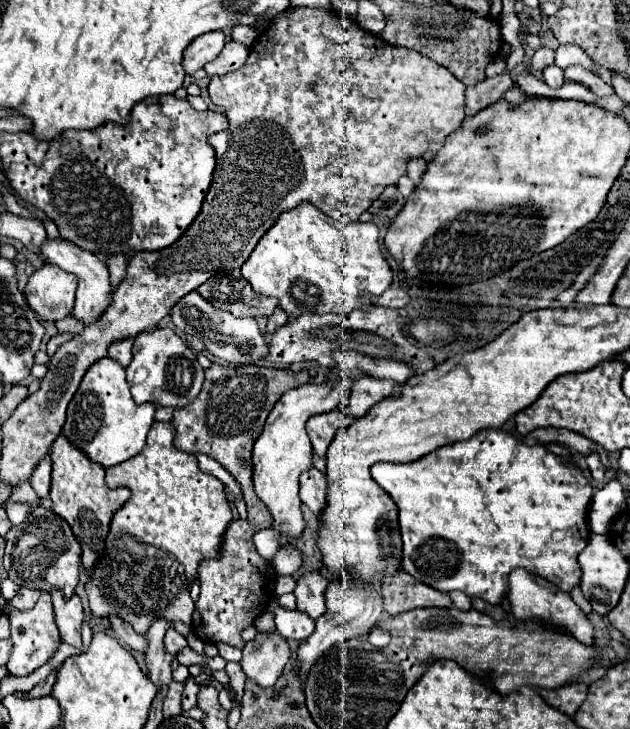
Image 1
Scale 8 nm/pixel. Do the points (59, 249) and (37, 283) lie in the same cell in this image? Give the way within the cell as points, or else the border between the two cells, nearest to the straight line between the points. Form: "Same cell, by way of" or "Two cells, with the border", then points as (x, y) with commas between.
Two cells, with the border (44, 263), (57, 265), (64, 271), (73, 273), (78, 278), (77, 296), (75, 296), (72, 314)

